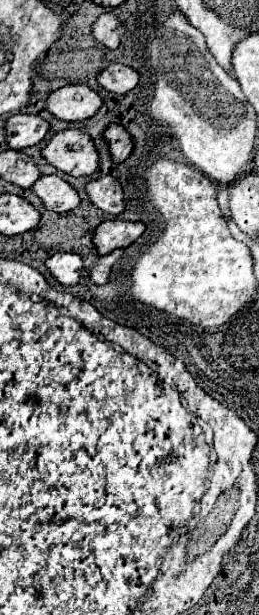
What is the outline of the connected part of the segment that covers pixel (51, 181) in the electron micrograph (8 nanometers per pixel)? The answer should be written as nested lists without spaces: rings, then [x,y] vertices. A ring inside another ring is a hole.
[[[41,176],[31,190],[39,196],[47,210],[69,212],[79,206],[79,194],[59,176]]]

